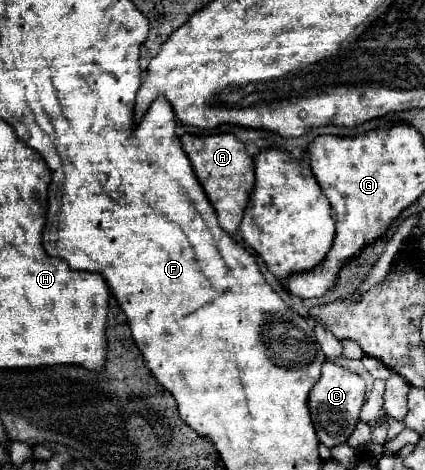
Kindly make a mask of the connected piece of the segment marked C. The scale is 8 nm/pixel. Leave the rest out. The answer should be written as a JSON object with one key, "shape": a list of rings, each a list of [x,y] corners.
{"shape":[[[323,362],[321,378],[313,386],[309,396],[309,410],[321,444],[325,444],[327,448],[345,444],[359,422],[359,412],[363,402],[365,402],[365,380],[343,366],[337,366],[333,362]]]}

